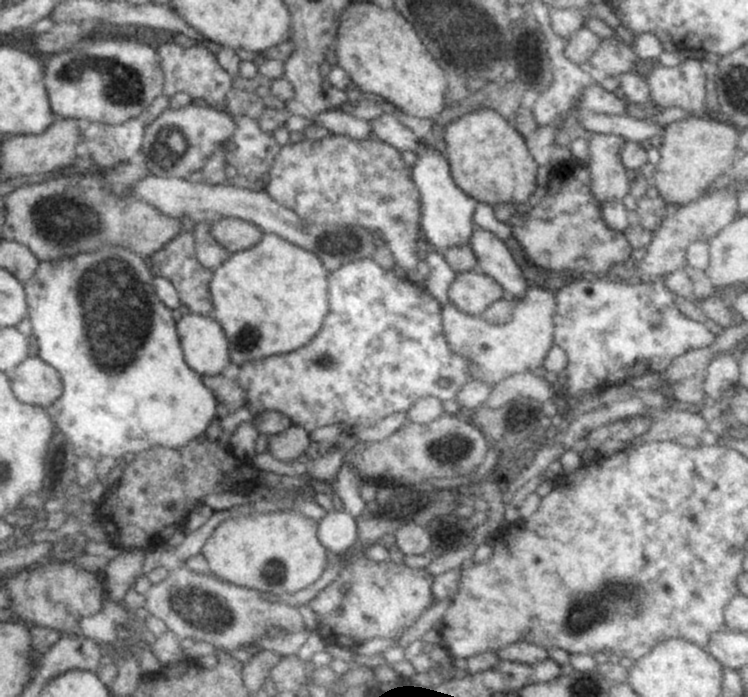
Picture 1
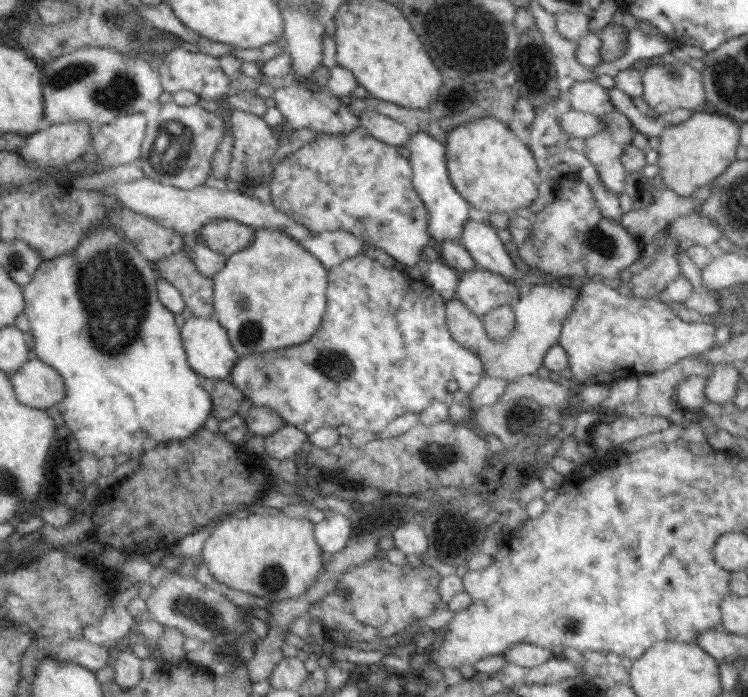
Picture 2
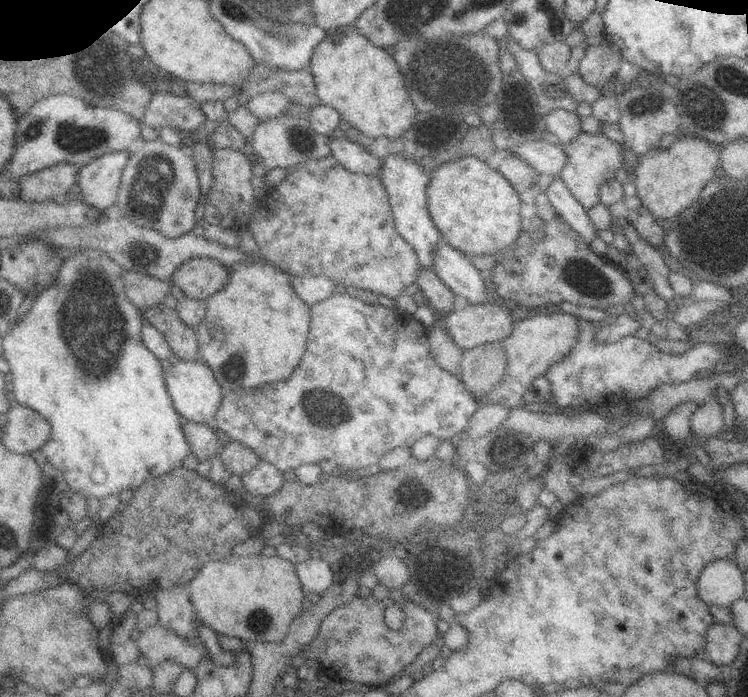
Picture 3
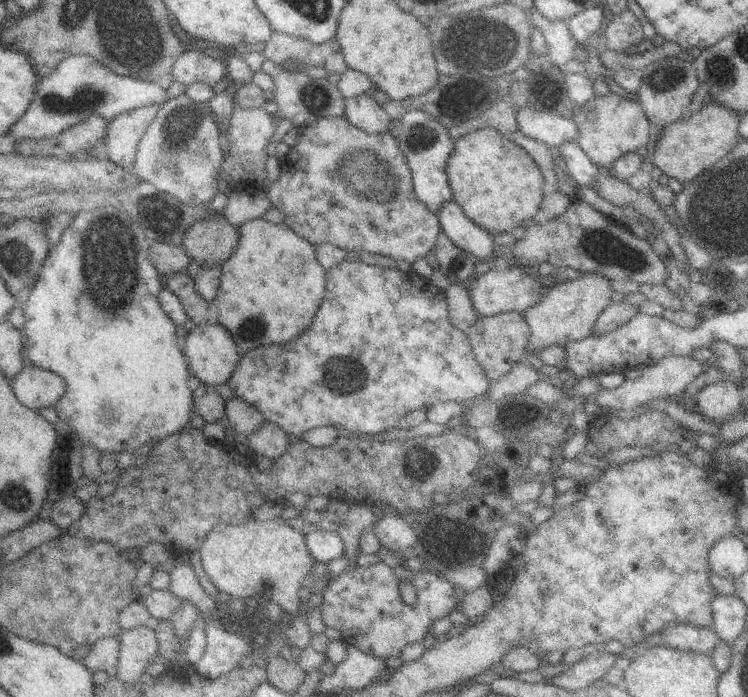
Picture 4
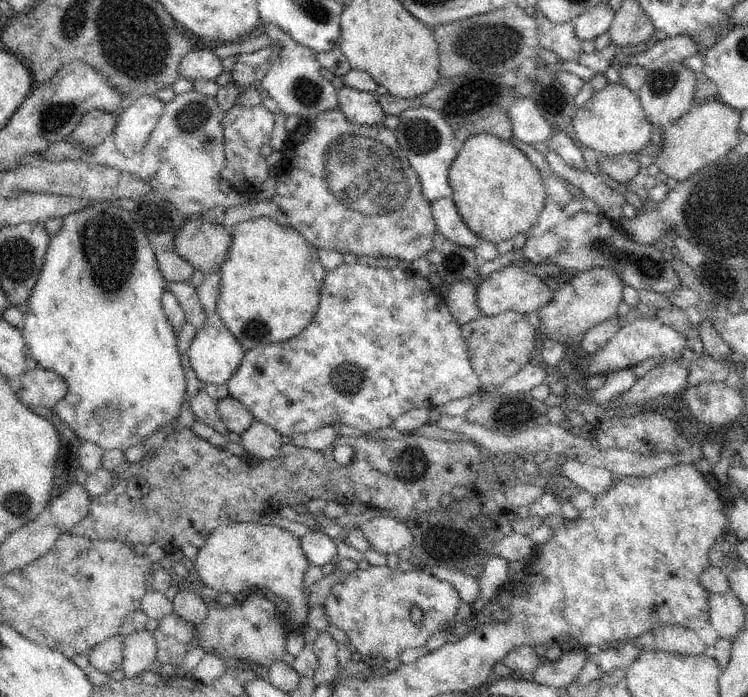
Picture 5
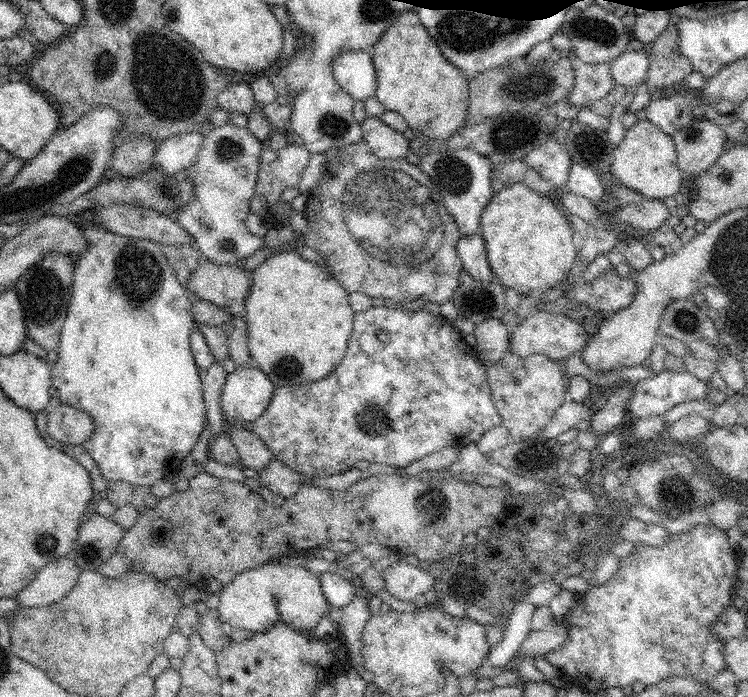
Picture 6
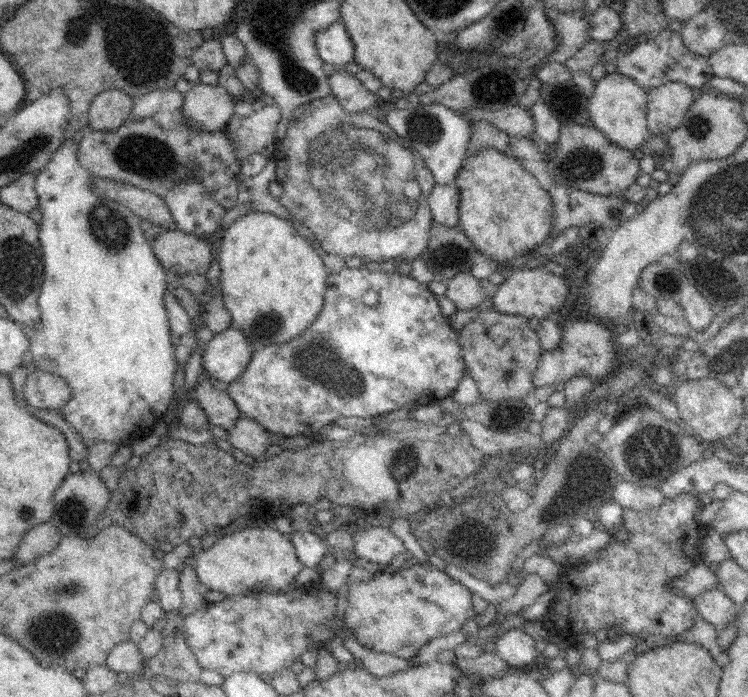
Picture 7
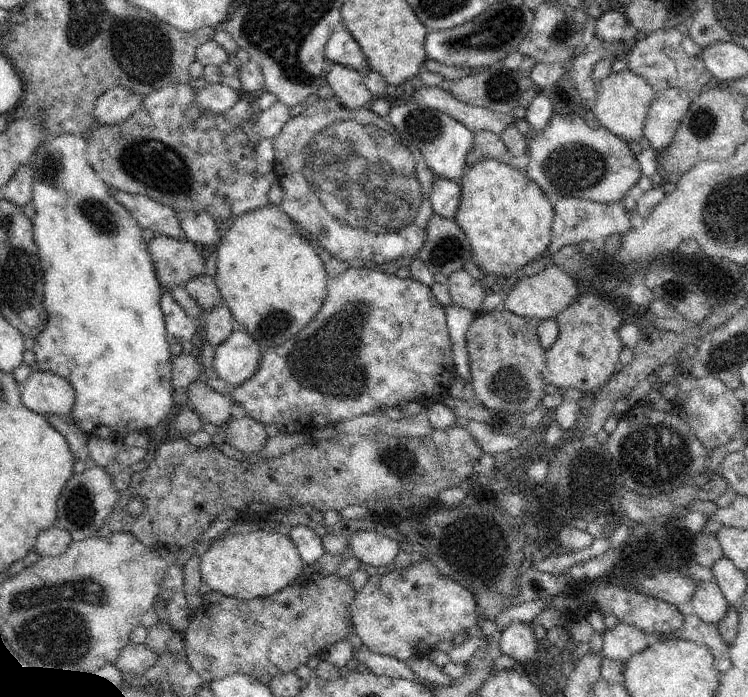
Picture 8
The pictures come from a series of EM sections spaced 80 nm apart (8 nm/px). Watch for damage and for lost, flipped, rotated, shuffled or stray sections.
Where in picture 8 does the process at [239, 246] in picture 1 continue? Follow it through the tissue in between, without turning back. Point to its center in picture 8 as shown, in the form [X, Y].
[176, 263]

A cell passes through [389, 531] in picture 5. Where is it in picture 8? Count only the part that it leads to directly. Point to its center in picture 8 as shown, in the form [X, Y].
[371, 547]

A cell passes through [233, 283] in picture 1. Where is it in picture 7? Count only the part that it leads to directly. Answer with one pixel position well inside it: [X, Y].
[272, 281]

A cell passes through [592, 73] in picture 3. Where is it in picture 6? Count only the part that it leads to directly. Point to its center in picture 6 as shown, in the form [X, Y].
[669, 67]

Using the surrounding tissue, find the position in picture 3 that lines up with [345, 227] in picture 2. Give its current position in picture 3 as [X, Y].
[326, 264]

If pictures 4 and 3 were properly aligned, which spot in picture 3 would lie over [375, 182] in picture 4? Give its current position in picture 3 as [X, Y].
[355, 218]

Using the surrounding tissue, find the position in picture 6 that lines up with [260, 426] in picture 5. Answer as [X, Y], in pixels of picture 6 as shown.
[285, 465]

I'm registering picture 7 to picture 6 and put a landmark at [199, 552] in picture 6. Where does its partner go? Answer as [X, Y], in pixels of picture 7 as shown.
[175, 514]

